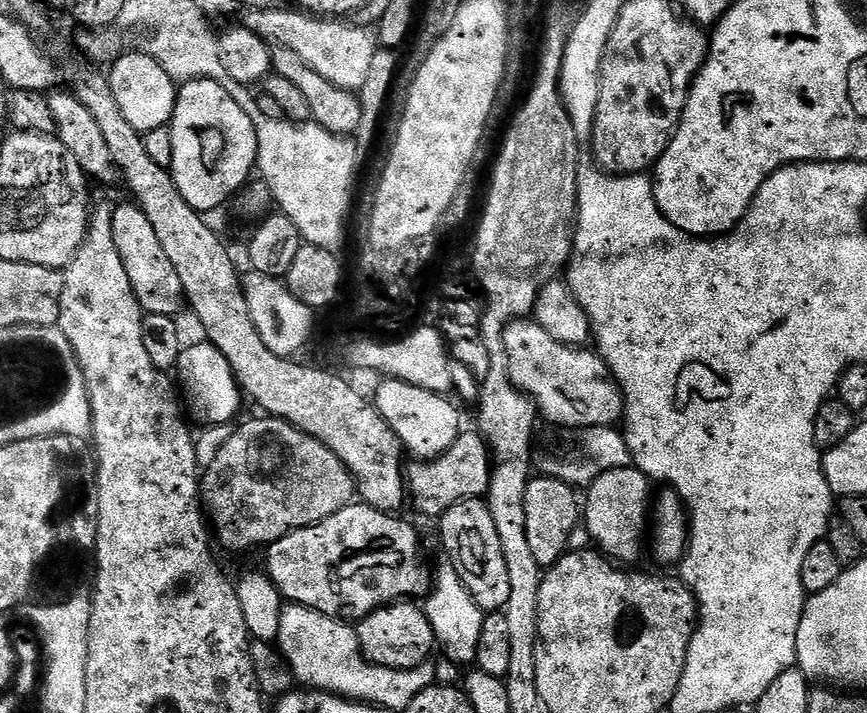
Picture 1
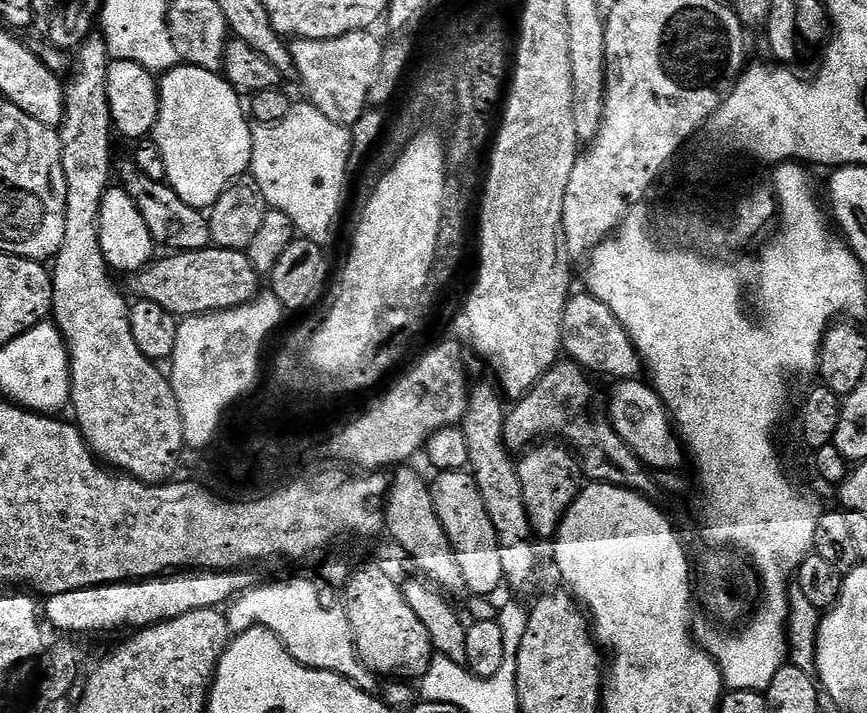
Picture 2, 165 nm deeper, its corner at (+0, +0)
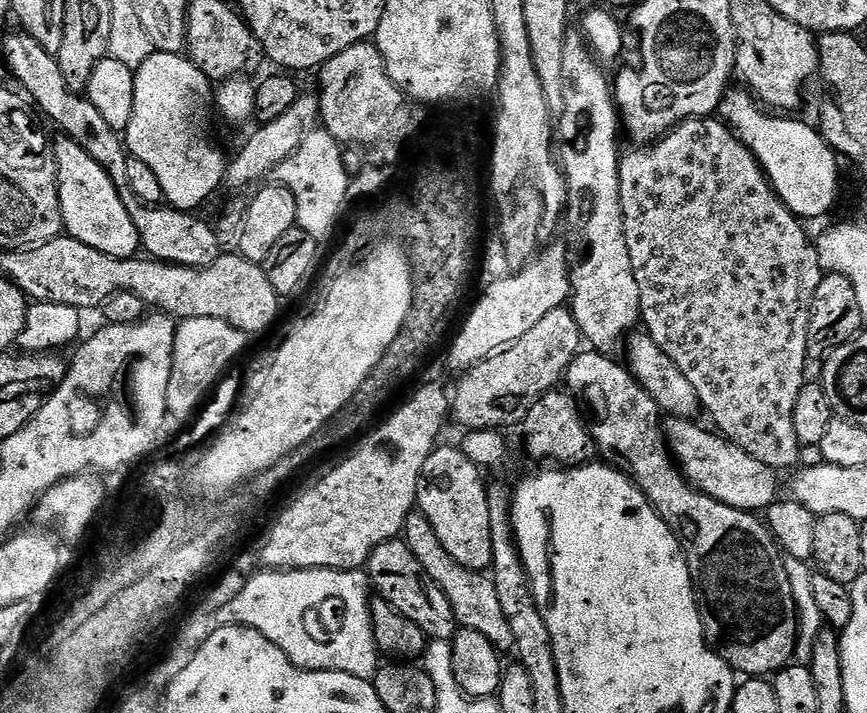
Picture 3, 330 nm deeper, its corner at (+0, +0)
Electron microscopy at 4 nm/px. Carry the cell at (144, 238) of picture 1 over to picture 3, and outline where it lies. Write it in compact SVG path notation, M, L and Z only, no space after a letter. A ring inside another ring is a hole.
M67 138L55 141L56 185L58 198L64 219L64 232L78 242L86 242L86 246L94 246L102 254L110 254L114 258L133 259L141 251L138 230L126 210L122 206L122 198L110 182L110 174L78 146L78 142Z

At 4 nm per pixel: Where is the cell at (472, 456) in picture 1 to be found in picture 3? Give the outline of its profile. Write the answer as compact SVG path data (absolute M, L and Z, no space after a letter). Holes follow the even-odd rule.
M584 350L574 358L574 362L570 362L566 373L569 389L588 388L588 404L596 415L596 424L594 420L591 425L596 451L611 467L624 473L642 490L656 513L676 536L692 575L692 587L696 589L696 602L700 606L700 619L704 621L704 635L708 637L709 648L732 667L733 673L741 677L771 677L793 663L797 641L796 608L784 565L786 556L773 538L772 529L759 515L734 510L734 506L726 506L689 484L668 451L659 406L627 367L621 361L619 364L612 359L616 358L603 352Z

